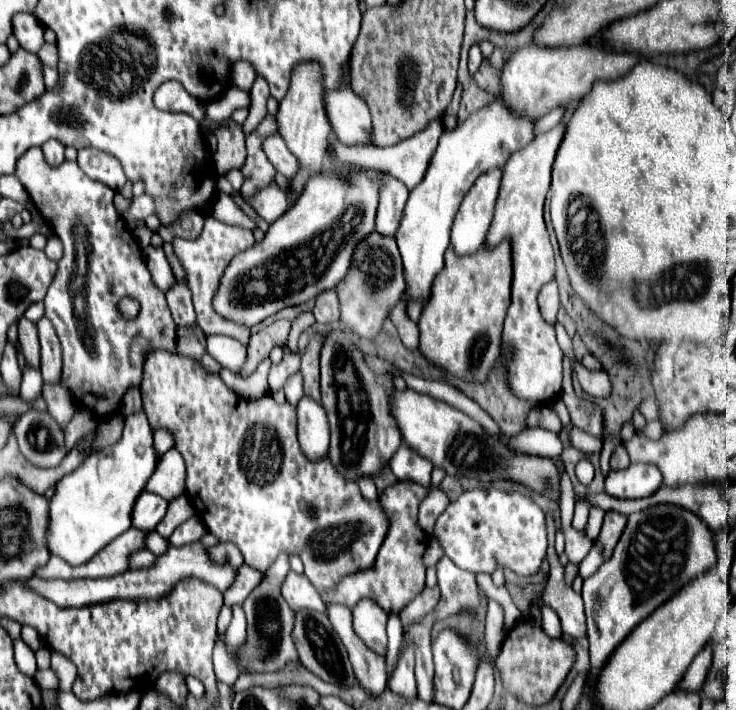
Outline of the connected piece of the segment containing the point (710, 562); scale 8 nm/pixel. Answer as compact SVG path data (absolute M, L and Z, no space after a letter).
M656 504L646 510L650 512L640 510L628 516L628 524L612 552L612 558L608 558L592 576L584 580L582 598L588 618L588 640L590 640L590 658L592 658L590 672L602 668L608 656L616 650L616 646L658 606L662 606L666 600L678 594L690 580L710 572L710 568L716 568L716 560L718 560L716 536L704 524L704 520L700 520L700 516L688 512L686 508L678 508L676 504Z

